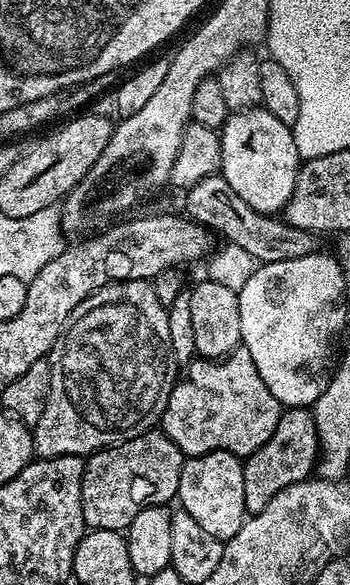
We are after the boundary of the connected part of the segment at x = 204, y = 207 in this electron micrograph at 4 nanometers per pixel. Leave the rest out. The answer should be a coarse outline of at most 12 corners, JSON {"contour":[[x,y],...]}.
{"contour":[[222,175],[187,189],[189,219],[257,263],[317,251],[315,233],[253,210]]}

